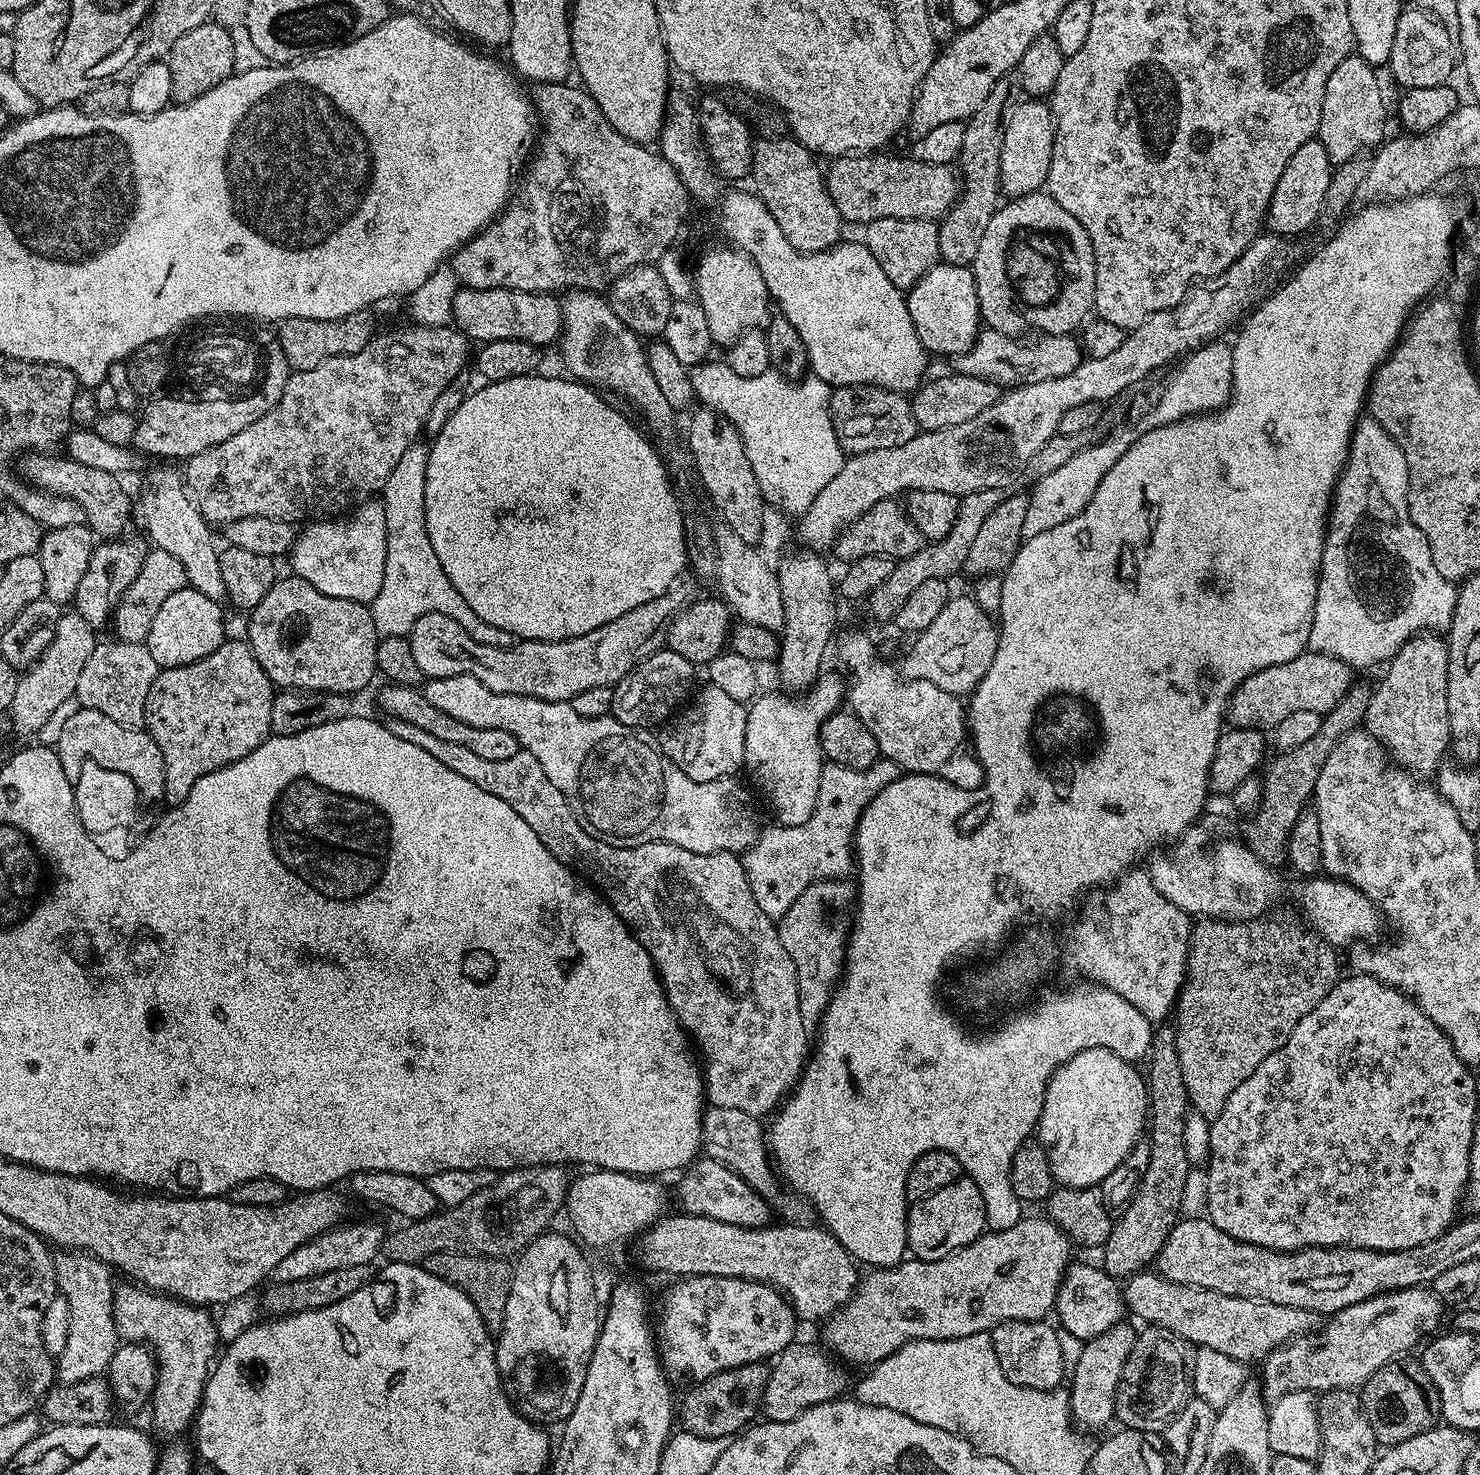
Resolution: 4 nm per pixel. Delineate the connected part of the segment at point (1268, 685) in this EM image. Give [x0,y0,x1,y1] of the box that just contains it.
[1227,650,1353,730]

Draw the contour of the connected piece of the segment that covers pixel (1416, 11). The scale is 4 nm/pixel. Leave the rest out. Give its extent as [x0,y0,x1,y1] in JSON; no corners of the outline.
[1387,7,1458,89]

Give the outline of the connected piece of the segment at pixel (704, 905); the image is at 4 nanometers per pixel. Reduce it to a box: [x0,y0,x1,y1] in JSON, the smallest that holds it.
[387,719,810,1118]

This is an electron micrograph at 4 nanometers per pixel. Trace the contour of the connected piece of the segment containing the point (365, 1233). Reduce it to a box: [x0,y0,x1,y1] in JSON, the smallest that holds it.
[274,1224,385,1284]

